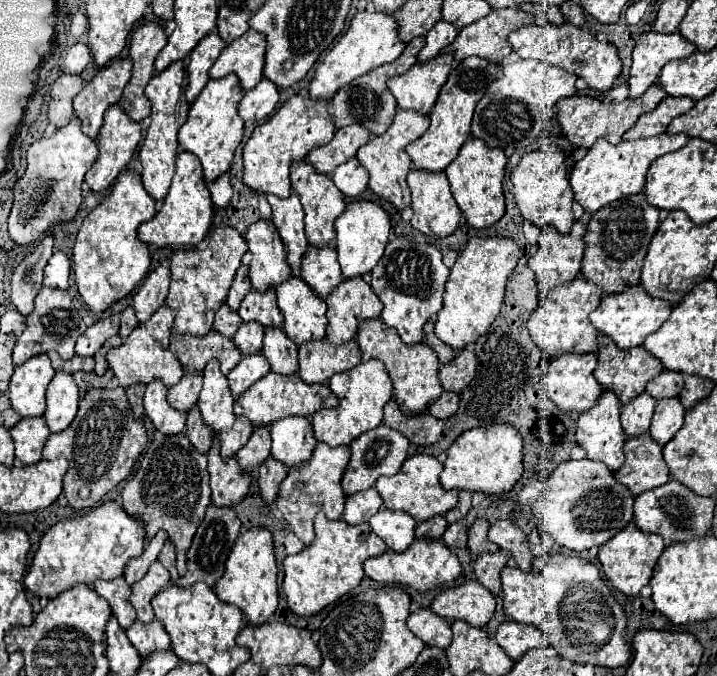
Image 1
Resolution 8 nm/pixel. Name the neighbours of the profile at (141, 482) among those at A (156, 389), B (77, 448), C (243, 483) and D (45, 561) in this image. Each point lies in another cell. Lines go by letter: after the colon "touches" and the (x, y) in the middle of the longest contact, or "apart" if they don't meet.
A: touches (169, 435)
B: touches (137, 461)
C: touches (208, 479)
D: touches (136, 519)

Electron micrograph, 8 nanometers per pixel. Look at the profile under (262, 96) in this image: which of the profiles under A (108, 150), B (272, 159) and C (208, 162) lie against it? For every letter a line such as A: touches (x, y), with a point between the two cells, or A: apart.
A: apart
B: touches (267, 119)
C: touches (237, 109)

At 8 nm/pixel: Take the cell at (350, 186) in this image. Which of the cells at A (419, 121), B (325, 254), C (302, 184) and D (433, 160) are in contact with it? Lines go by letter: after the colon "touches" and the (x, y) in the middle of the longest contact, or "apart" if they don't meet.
A: touches (364, 169)
B: apart
C: touches (338, 189)
D: apart

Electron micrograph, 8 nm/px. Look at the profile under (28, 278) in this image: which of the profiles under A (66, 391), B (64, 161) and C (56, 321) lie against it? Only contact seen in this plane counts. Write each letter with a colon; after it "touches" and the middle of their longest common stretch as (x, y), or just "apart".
A: apart
B: touches (41, 237)
C: touches (34, 300)

